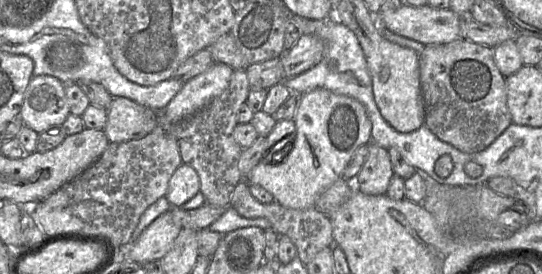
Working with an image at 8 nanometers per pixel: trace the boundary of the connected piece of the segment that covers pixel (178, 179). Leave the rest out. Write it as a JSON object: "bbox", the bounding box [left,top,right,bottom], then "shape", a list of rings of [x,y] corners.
{"bbox":[165,163,200,207],"shape":[[[182,163],[169,180],[165,197],[172,207],[182,207],[200,191],[200,180],[196,170]]]}

